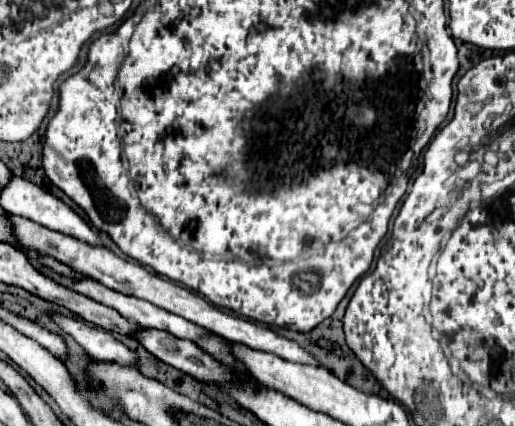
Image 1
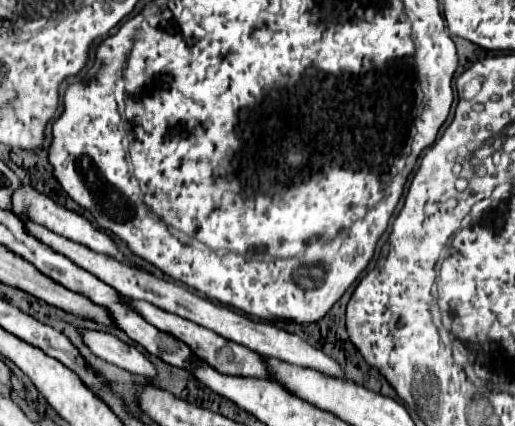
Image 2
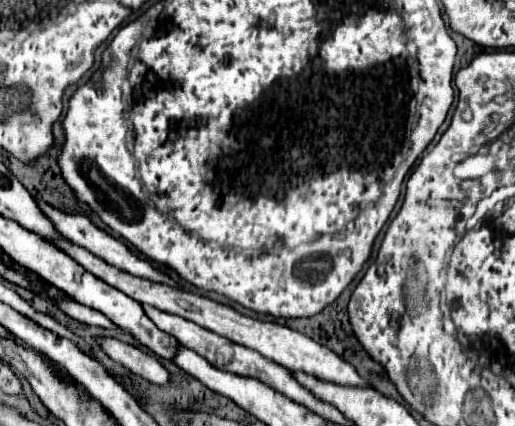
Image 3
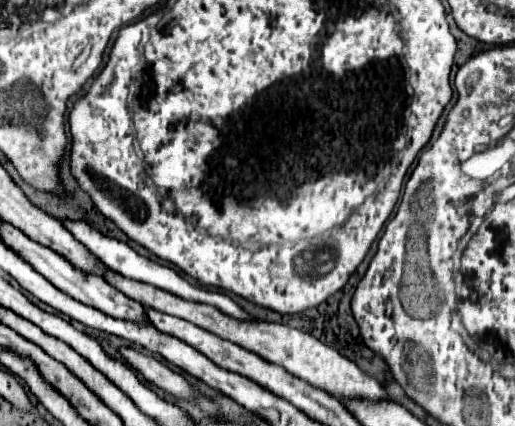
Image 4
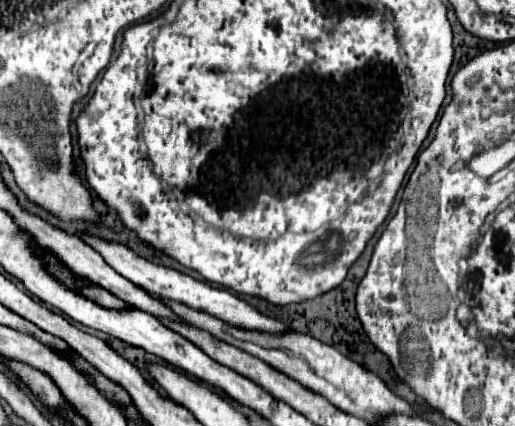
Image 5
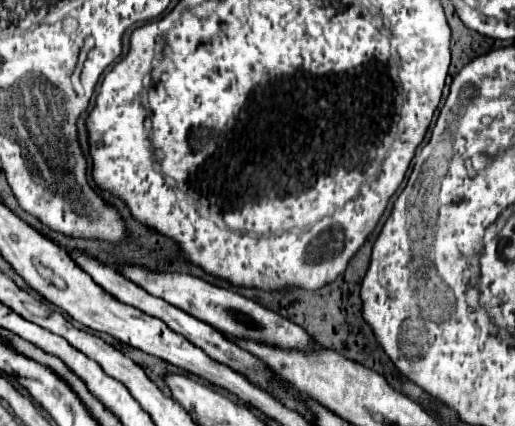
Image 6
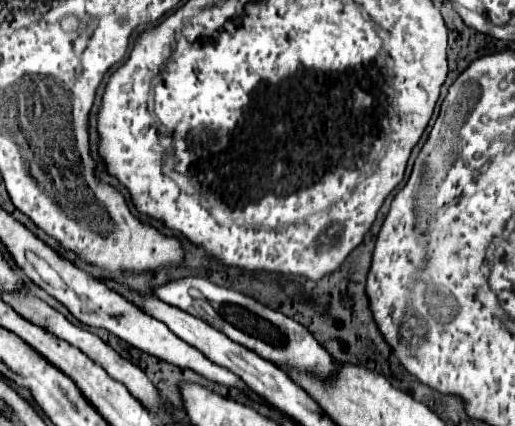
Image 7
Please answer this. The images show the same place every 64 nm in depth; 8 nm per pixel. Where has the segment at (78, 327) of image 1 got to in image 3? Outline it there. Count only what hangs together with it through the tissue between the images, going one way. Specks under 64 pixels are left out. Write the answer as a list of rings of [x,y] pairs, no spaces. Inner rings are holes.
[[[102,338],[100,346],[104,348],[104,352],[114,362],[120,362],[132,374],[138,374],[144,380],[148,380],[152,384],[158,384],[158,386],[168,386],[172,382],[170,372],[154,356],[138,350],[136,346],[124,344],[124,342],[116,340],[116,338]]]

